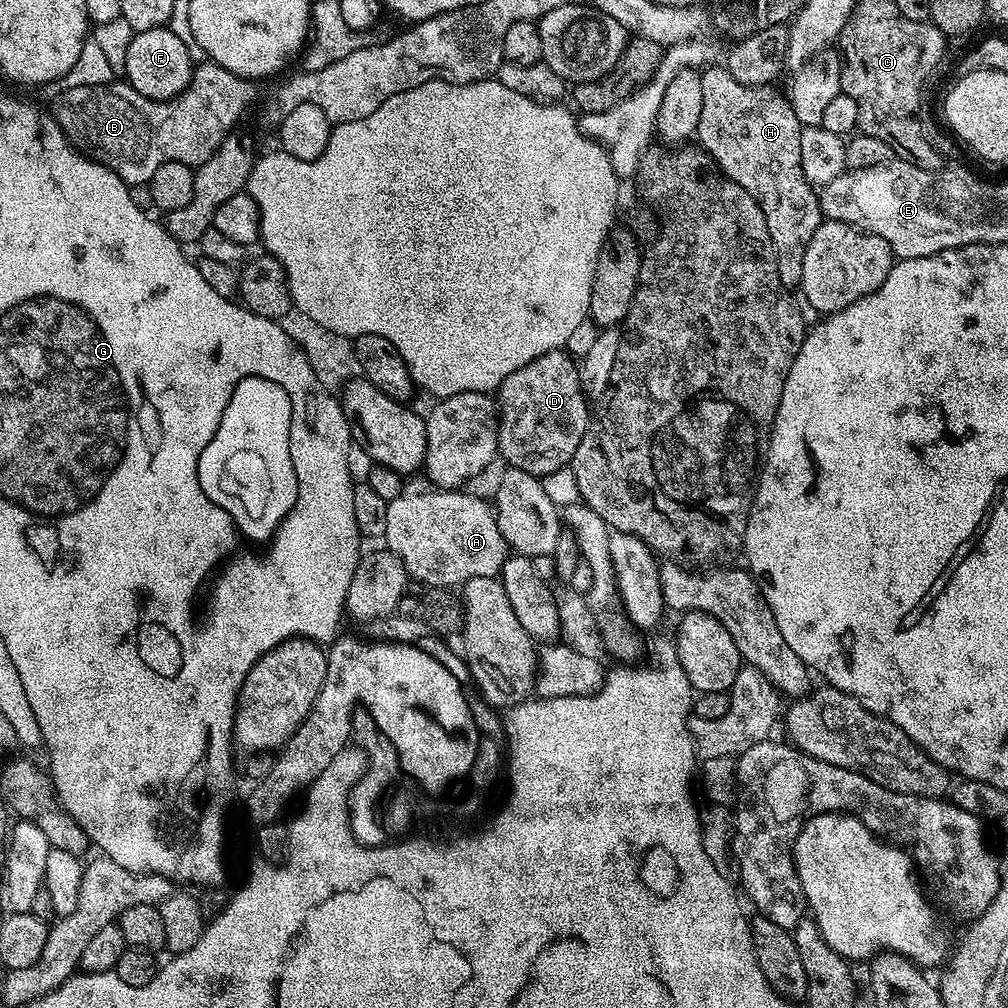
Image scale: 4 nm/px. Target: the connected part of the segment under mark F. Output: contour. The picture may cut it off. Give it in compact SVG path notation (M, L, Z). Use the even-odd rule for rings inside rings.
M165 26L137 32L133 35L132 41L126 49L123 73L126 77L126 83L134 90L138 90L138 94L151 100L173 100L179 92L186 90L192 77L193 49L187 39L184 41L178 33L171 32L170 29L171 27Z

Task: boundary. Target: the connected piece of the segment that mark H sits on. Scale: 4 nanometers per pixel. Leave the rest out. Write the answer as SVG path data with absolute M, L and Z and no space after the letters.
M708 66L700 72L702 78L702 118L698 118L698 130L695 139L698 141L699 147L703 148L711 156L713 165L727 179L733 180L738 186L742 186L742 190L746 190L746 194L750 194L754 198L754 202L758 202L758 206L766 218L766 226L770 230L770 238L776 251L778 278L782 278L785 288L789 290L795 289L802 278L802 258L806 258L806 246L810 246L810 238L814 238L814 230L818 230L818 226L822 223L820 198L817 189L809 184L808 179L802 174L802 166L800 165L800 129L802 125L798 122L798 118L794 118L792 103L788 100L787 95L771 92L773 89L768 86L751 88L742 82L738 82L738 78L734 78L734 74L730 74L730 70L726 66L716 67Z

